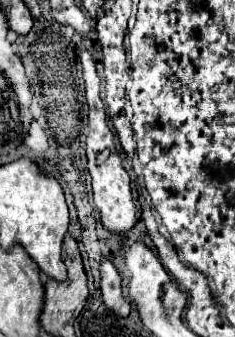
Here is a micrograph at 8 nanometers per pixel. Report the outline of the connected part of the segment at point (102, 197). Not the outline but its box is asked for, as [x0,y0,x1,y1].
[80,49,136,233]

